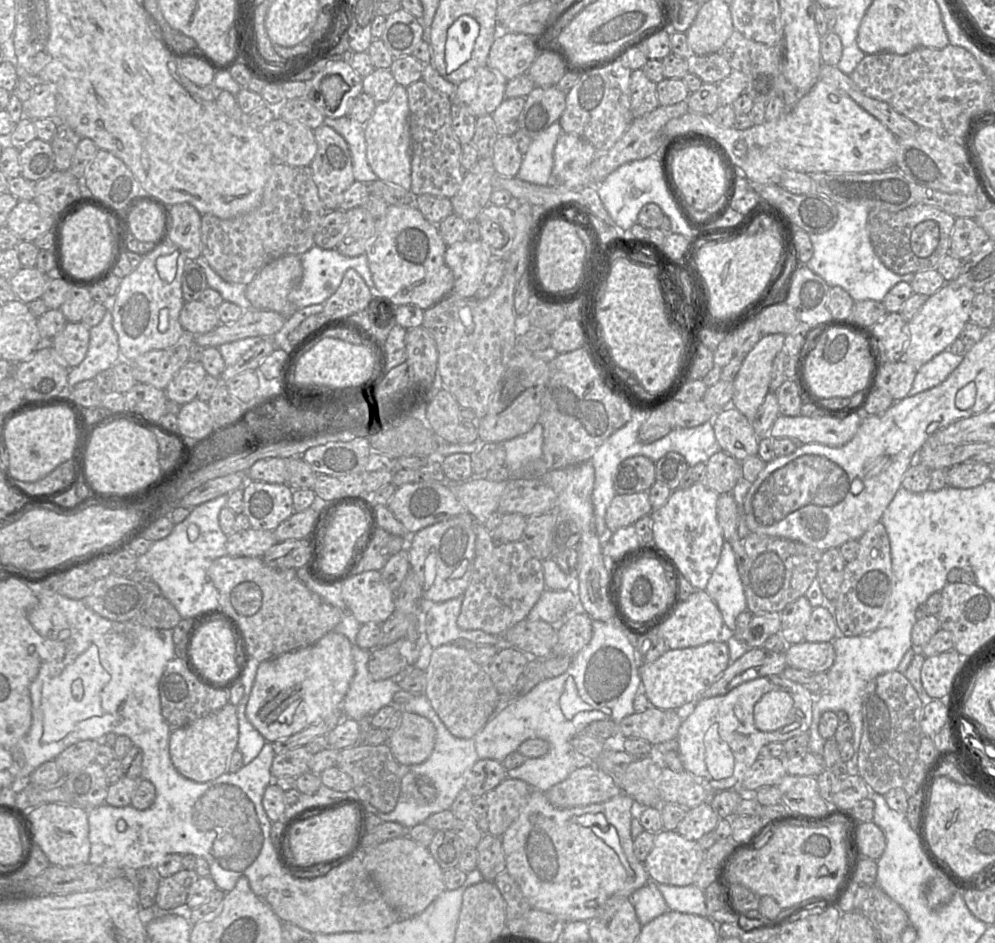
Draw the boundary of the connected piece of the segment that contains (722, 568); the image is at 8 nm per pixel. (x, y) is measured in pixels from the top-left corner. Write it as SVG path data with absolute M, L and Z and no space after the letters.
M724 540L720 559L705 591L719 608L726 630L736 630L737 616L747 610L744 586L739 576L735 554L729 542Z

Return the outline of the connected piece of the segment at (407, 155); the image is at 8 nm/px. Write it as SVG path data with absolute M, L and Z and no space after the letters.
M396 85L389 98L377 103L370 119L365 123L367 160L379 180L411 190L411 135L407 89Z

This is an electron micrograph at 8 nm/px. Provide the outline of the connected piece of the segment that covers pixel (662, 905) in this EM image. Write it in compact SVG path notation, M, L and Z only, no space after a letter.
M652 880L637 889L630 898L642 926L669 910L657 884Z

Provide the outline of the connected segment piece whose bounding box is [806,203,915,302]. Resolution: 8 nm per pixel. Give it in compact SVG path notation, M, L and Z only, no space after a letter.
M835 203L838 219L828 231L809 234L813 255L807 267L819 275L830 286L845 289L855 302L862 300L882 301L889 290L899 282L911 283L915 273L896 274L888 269L875 253L869 232L867 218L870 209L859 203Z

